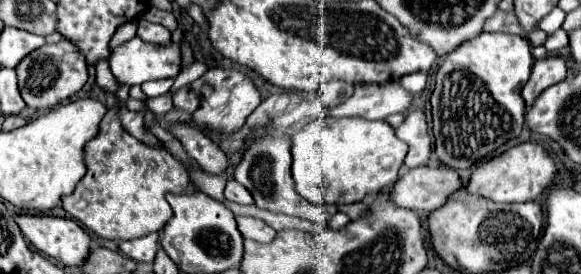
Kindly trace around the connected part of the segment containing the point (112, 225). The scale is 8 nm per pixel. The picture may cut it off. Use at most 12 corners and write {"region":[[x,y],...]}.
{"region":[[108,109],[62,207],[102,239],[158,233],[184,163]]}

